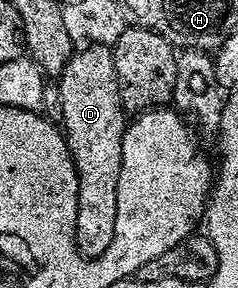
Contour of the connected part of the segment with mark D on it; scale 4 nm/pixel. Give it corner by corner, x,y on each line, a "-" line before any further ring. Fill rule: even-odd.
96,44
94,46
85,46
74,51
73,57
67,62
67,66
59,77
61,83
61,116
65,119
63,123
63,135
65,144
69,148
69,154
73,158
73,164
77,168
77,213
75,214
75,226
77,227
77,248
80,249
83,256
92,258
103,254
103,250
107,250
107,246
111,246
111,242
115,238
115,214
121,205
121,195
119,194
119,178
121,177
121,163
123,162
123,142
127,139
127,113
121,104
121,95
119,94
119,82
115,74
115,58
113,57
112,47
104,44

